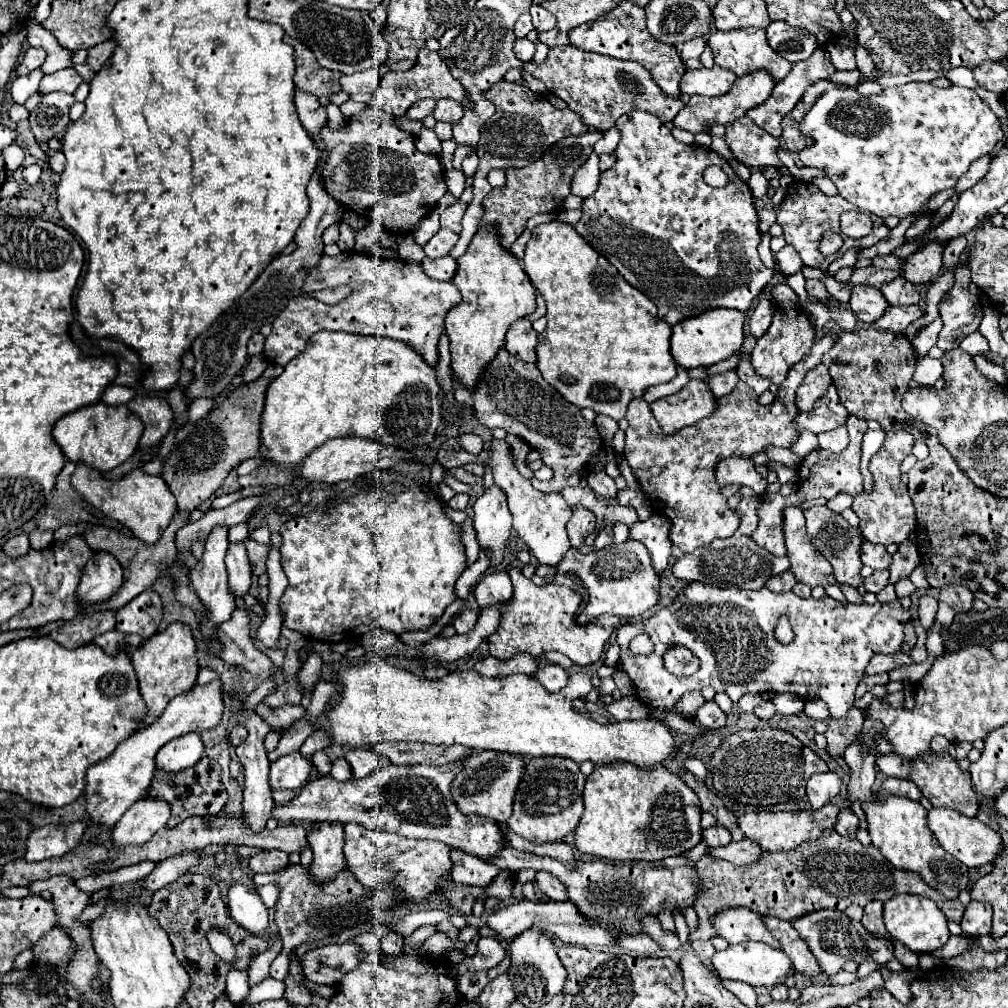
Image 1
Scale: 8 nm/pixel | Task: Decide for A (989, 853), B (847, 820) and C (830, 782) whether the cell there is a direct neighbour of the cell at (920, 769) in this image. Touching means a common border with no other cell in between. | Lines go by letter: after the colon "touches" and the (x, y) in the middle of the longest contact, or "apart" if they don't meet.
A: touches (954, 809)
B: apart
C: apart

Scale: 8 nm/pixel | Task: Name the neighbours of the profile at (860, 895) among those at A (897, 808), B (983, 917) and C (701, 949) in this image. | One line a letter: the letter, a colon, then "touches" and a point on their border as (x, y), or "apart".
A: touches (912, 871)
B: touches (962, 915)
C: touches (699, 939)

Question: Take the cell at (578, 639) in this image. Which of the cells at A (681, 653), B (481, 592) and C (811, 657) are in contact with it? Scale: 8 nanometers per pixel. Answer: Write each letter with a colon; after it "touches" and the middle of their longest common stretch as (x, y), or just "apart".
A: apart
B: touches (511, 584)
C: touches (622, 624)

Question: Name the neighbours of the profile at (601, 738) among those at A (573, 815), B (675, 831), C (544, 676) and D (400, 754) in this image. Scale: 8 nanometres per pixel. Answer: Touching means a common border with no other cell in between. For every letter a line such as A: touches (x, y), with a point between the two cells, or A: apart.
A: touches (555, 756)
B: touches (633, 765)
C: touches (547, 689)
D: touches (425, 743)

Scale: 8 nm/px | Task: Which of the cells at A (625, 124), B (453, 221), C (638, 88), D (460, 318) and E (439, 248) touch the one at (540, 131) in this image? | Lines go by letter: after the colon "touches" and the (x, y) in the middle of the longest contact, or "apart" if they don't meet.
A: apart
B: touches (462, 219)
C: touches (578, 116)
D: touches (468, 245)
E: touches (455, 244)

